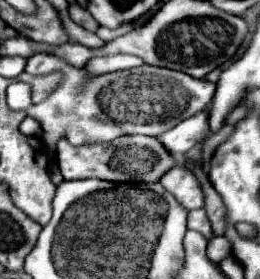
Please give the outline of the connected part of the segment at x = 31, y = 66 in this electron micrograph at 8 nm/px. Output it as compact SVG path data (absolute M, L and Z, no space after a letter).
M34 54L32 58L28 58L26 72L32 76L46 76L52 72L62 74L58 88L46 100L42 100L40 104L32 104L26 110L28 116L40 120L44 140L48 144L56 144L60 136L66 136L72 146L90 142L112 142L114 138L120 138L124 134L160 136L184 118L190 118L196 112L208 108L216 90L216 84L208 80L190 78L184 72L148 64L86 78L84 68L76 70L64 60L50 54Z

